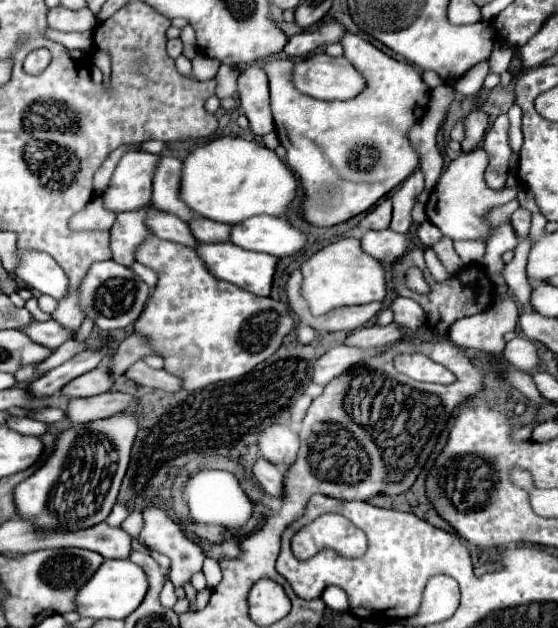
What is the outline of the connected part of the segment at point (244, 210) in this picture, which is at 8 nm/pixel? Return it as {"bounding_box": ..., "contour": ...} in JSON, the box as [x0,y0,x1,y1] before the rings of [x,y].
{"bounding_box":[180,136,296,224],"contour":[[[222,136],[186,156],[180,198],[210,220],[240,224],[258,214],[282,216],[294,202],[296,188],[296,176],[274,150],[238,136]]]}

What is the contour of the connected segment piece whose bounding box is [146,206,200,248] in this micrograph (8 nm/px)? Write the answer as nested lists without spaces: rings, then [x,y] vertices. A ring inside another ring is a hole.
[[[150,206],[146,224],[150,226],[150,230],[158,238],[172,240],[172,242],[178,242],[178,244],[184,244],[184,246],[190,246],[190,248],[198,248],[198,244],[200,244],[198,240],[194,240],[194,236],[190,236],[190,226],[174,214],[166,214],[166,212],[154,210]]]

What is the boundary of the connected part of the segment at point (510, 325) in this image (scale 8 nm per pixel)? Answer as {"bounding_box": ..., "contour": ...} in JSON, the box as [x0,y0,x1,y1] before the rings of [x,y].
{"bounding_box":[450,298,518,354],"contour":[[[512,298],[496,302],[488,312],[456,320],[450,326],[450,340],[460,348],[474,348],[482,352],[500,354],[506,346],[504,334],[514,330],[518,322],[518,308]]]}

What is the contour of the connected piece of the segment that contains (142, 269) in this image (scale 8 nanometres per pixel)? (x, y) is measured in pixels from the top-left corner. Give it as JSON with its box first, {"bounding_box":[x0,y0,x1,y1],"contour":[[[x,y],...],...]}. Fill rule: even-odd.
{"bounding_box":[132,262,158,288],"contour":[[[134,262],[132,264],[132,270],[150,286],[150,288],[154,288],[156,286],[156,282],[158,282],[158,274],[152,270],[152,268],[148,268],[148,266],[144,266],[144,264],[140,264],[140,262]]]}

